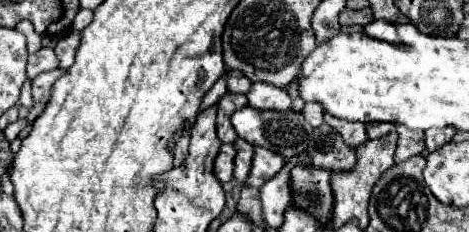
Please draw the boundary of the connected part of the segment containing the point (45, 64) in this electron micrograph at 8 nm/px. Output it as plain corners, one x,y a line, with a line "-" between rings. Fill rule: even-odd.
43,47
37,53
29,55
29,61
27,61
27,77
29,79
35,79
39,73
45,73
51,69
57,69
57,57
55,57
53,49

